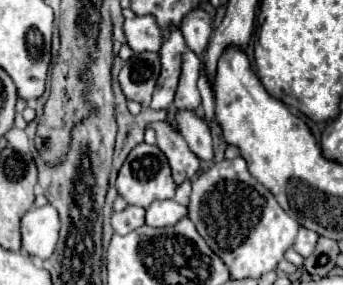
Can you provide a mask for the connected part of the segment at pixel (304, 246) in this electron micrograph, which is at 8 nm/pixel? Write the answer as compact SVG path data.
M300 228L300 232L298 232L296 242L294 242L292 248L294 248L298 254L302 254L302 256L306 258L306 256L312 254L312 250L314 250L314 246L316 246L316 240L318 240L318 234L316 234L314 230Z

